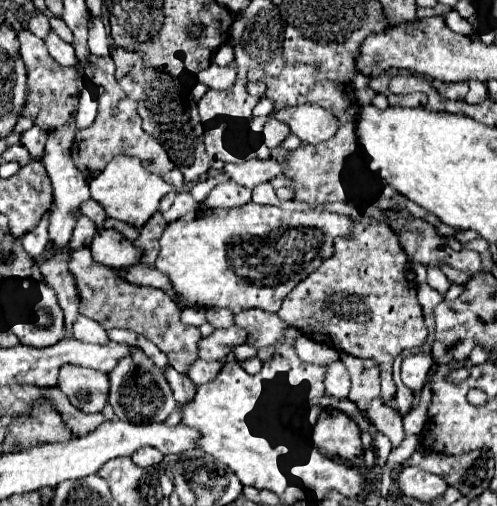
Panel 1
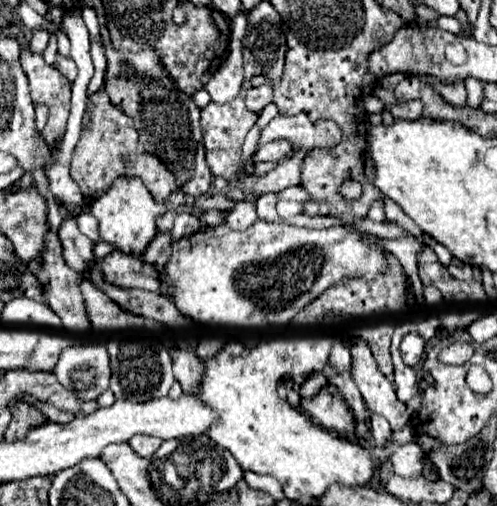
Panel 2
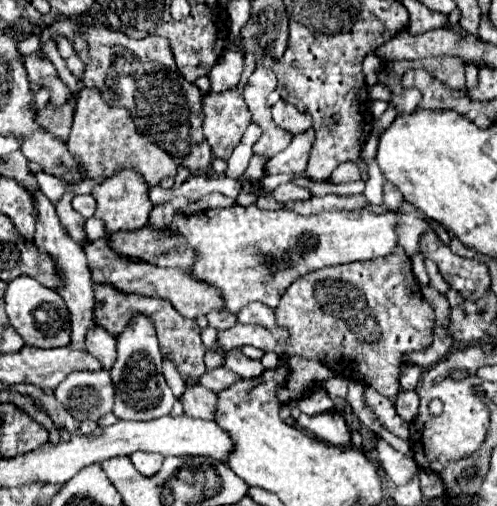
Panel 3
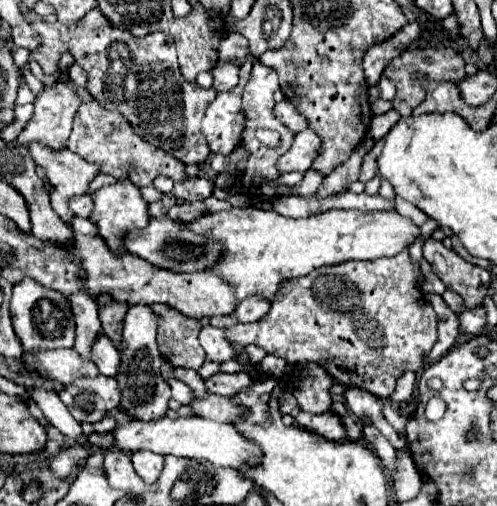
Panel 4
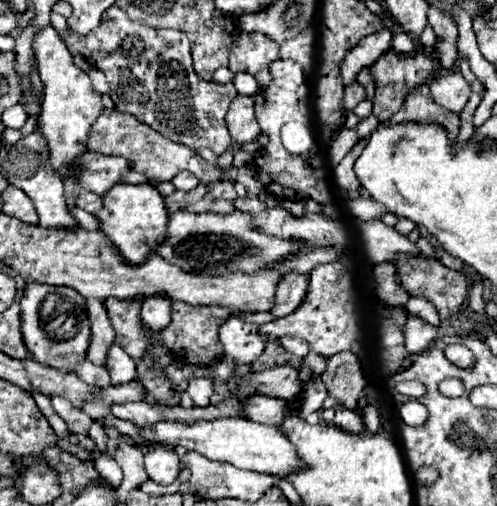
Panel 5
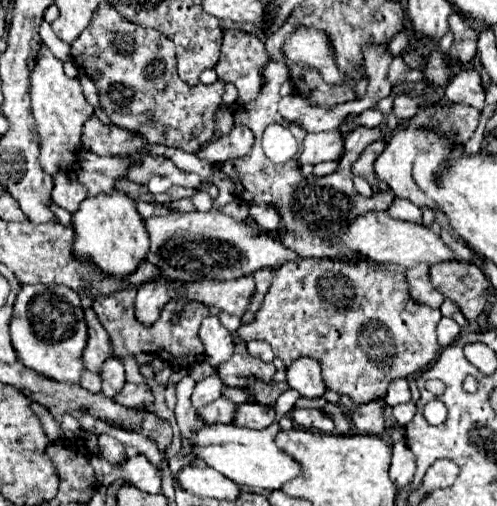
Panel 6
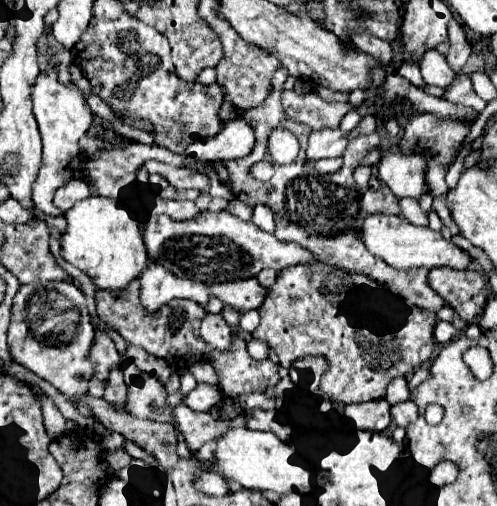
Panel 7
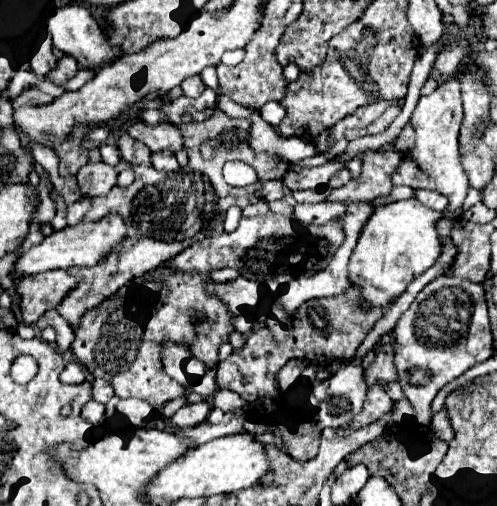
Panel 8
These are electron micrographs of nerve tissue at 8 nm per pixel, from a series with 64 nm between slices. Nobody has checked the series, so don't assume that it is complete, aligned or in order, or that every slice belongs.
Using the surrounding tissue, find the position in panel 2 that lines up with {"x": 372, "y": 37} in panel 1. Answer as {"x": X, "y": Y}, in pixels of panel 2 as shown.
{"x": 372, "y": 46}

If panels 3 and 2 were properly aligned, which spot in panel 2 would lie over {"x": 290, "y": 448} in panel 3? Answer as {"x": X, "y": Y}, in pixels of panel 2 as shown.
{"x": 289, "y": 427}

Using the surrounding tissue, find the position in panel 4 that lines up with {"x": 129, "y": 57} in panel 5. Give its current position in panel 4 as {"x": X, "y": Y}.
{"x": 115, "y": 59}

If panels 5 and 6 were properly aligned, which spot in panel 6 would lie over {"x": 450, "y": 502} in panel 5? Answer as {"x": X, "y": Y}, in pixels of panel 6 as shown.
{"x": 463, "y": 500}

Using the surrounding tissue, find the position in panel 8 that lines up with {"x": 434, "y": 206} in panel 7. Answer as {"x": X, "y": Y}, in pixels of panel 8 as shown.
{"x": 62, "y": 206}

